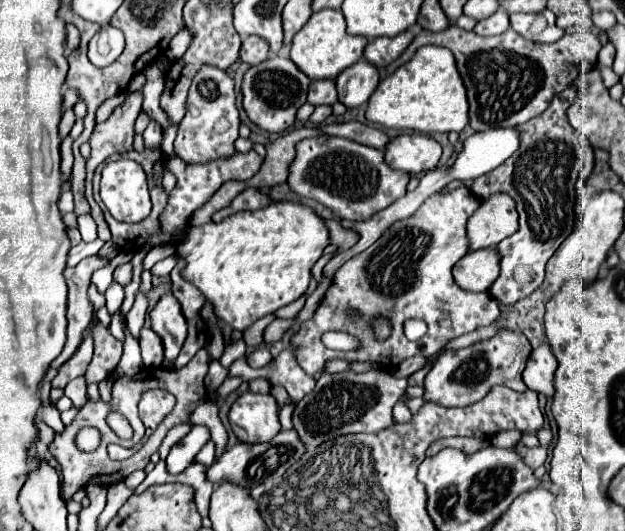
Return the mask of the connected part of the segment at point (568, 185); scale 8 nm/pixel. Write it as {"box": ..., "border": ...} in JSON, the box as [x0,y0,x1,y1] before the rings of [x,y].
{"box":[471,86,593,306],"border":[[[569,86],[559,92],[549,108],[541,112],[537,118],[531,118],[525,124],[517,126],[519,132],[519,150],[507,158],[505,166],[475,178],[471,184],[471,192],[485,200],[493,194],[509,194],[519,212],[519,230],[497,244],[497,252],[501,256],[501,274],[491,284],[489,294],[497,298],[499,304],[509,306],[517,300],[535,292],[545,278],[545,264],[559,248],[559,244],[573,232],[575,226],[575,182],[581,176],[585,164],[591,164],[593,152],[589,156],[589,146],[585,148],[579,140],[575,140],[575,130],[567,120],[567,108],[575,102],[577,88]]]}

